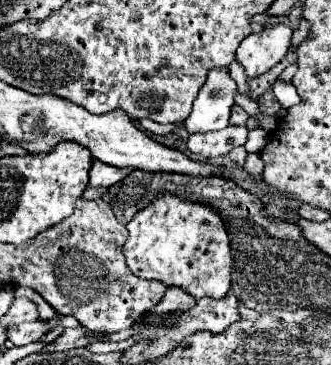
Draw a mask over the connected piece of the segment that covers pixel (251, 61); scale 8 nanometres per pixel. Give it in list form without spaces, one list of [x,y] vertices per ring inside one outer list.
[[[285,22],[269,26],[257,34],[249,34],[237,48],[237,60],[245,66],[247,78],[265,74],[281,62],[291,48],[293,28]]]

